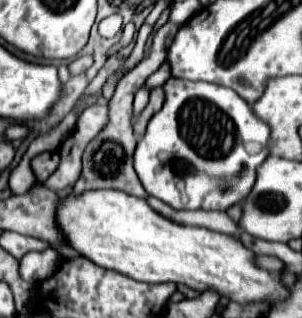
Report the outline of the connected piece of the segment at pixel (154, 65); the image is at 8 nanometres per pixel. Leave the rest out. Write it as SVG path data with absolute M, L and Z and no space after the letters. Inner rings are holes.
M172 21L162 25L156 31L152 49L144 57L144 61L140 61L118 83L114 97L108 101L108 123L106 123L104 131L100 131L100 135L96 135L96 139L92 139L92 143L88 143L88 147L84 151L82 173L80 173L80 179L74 185L76 195L80 195L80 191L86 191L86 189L120 189L120 191L134 195L134 197L146 197L146 191L142 189L142 183L140 183L134 167L132 167L132 155L134 155L134 149L136 149L136 143L138 143L134 133L132 133L132 101L134 101L134 93L138 91L138 87L142 87L146 83L148 75L152 75L166 61L168 47L170 47L178 29L180 29L180 25L176 25Z

